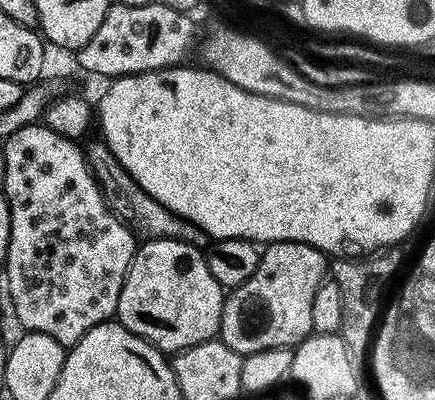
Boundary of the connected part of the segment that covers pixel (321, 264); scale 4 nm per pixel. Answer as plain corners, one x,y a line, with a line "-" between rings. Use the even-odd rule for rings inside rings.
310,243
268,244
261,251
261,260
255,273
251,273
251,277
247,277
243,285
232,288
225,296
219,332
221,342
242,357
267,349
296,347
314,334
311,308
315,301
315,293
319,293
319,285
324,283
326,278
327,256
325,252
315,249

